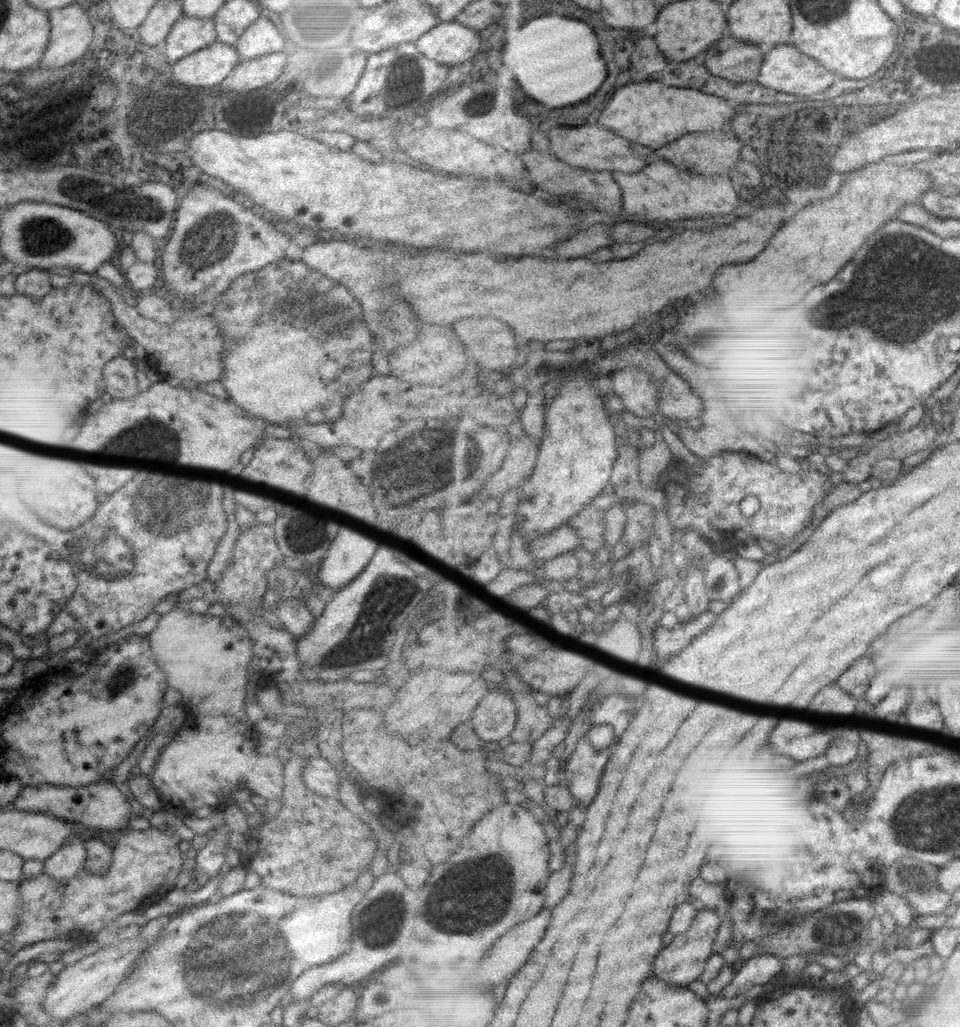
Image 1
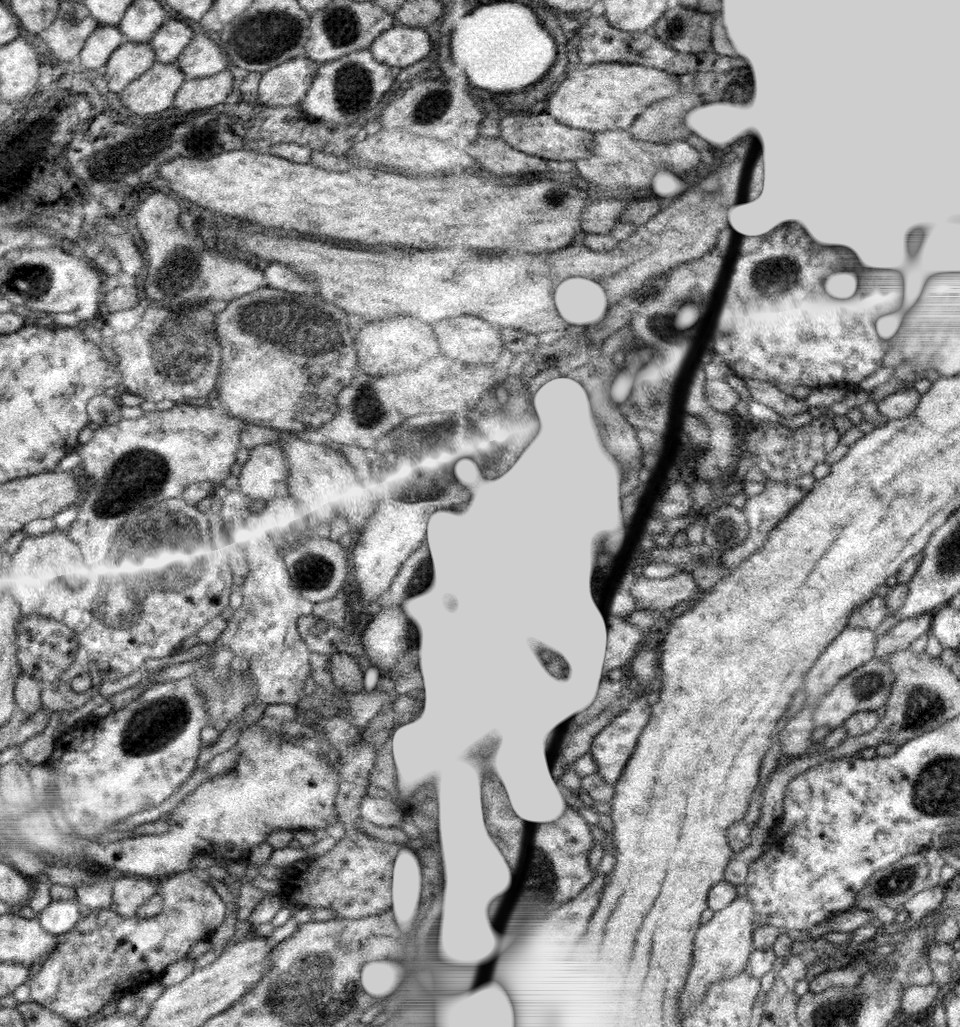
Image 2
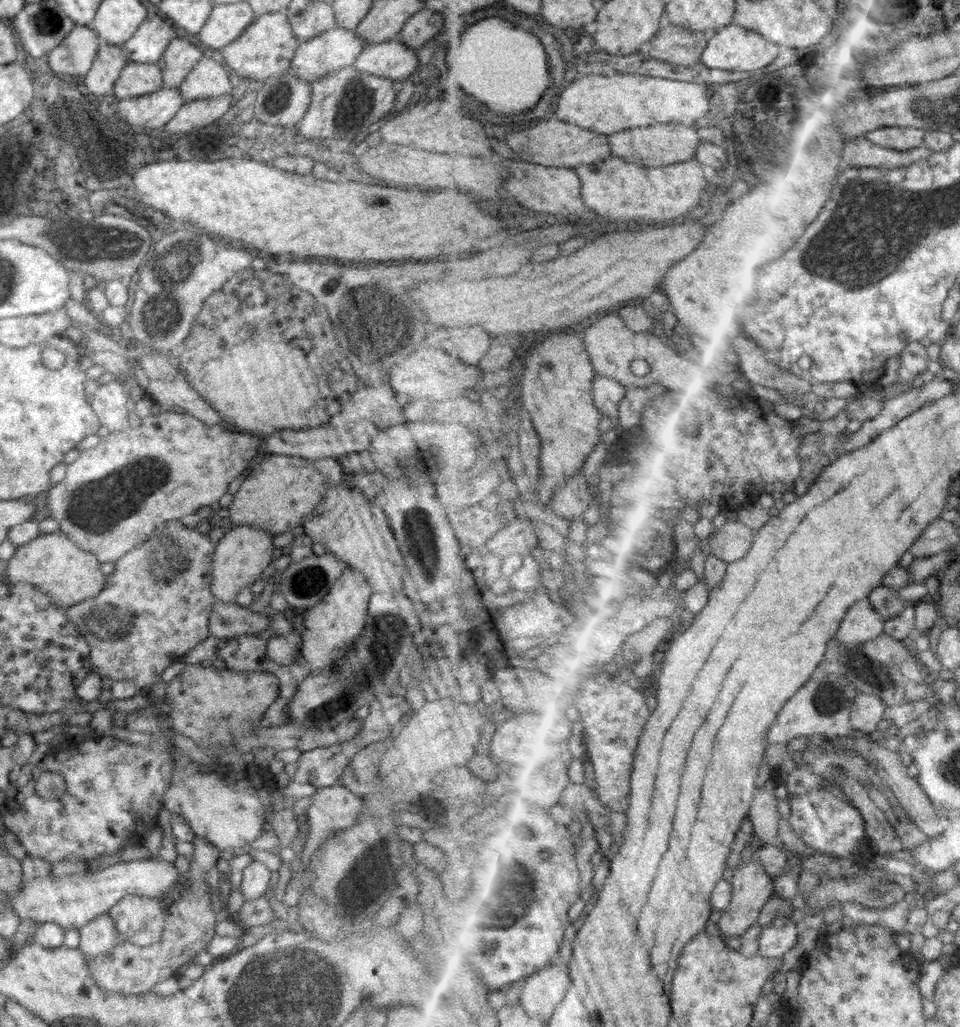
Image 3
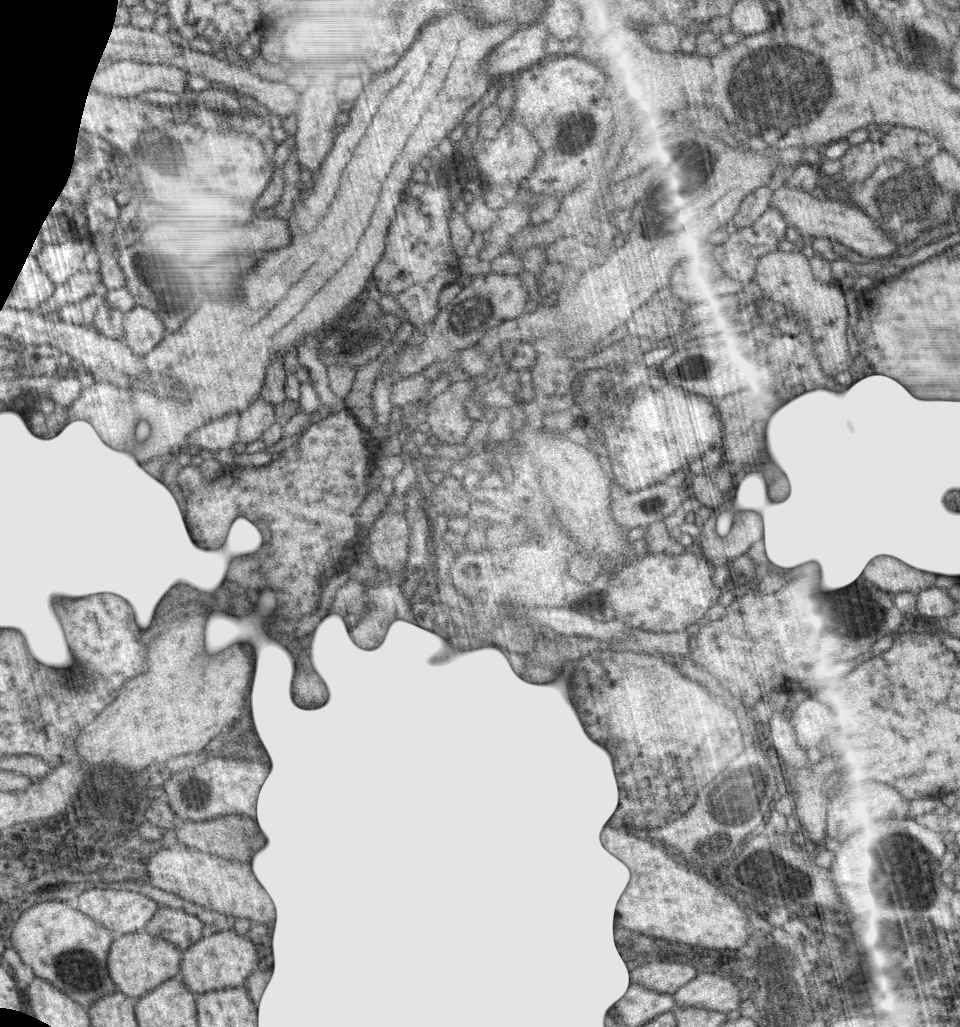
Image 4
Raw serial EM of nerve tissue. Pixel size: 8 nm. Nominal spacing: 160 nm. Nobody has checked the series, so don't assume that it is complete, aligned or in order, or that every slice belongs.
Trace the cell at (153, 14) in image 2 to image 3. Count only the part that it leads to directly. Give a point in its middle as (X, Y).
(152, 38)

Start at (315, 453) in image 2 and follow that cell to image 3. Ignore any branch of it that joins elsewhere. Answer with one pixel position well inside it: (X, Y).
(349, 526)

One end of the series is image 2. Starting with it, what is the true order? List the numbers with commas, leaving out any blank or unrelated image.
2, 1, 3, 4

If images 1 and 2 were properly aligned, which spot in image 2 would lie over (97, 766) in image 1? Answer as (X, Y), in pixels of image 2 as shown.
(141, 816)

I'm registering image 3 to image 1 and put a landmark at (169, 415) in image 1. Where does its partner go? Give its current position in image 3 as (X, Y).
(161, 440)

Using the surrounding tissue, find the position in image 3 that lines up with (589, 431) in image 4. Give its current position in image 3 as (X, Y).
(396, 635)

